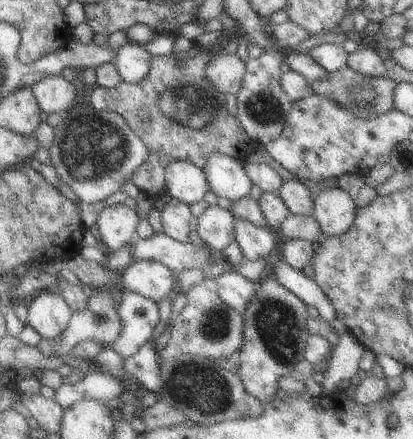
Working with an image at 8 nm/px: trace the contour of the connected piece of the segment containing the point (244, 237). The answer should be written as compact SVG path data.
M234 218L235 240L241 246L244 259L271 258L278 246L274 233L244 219Z

